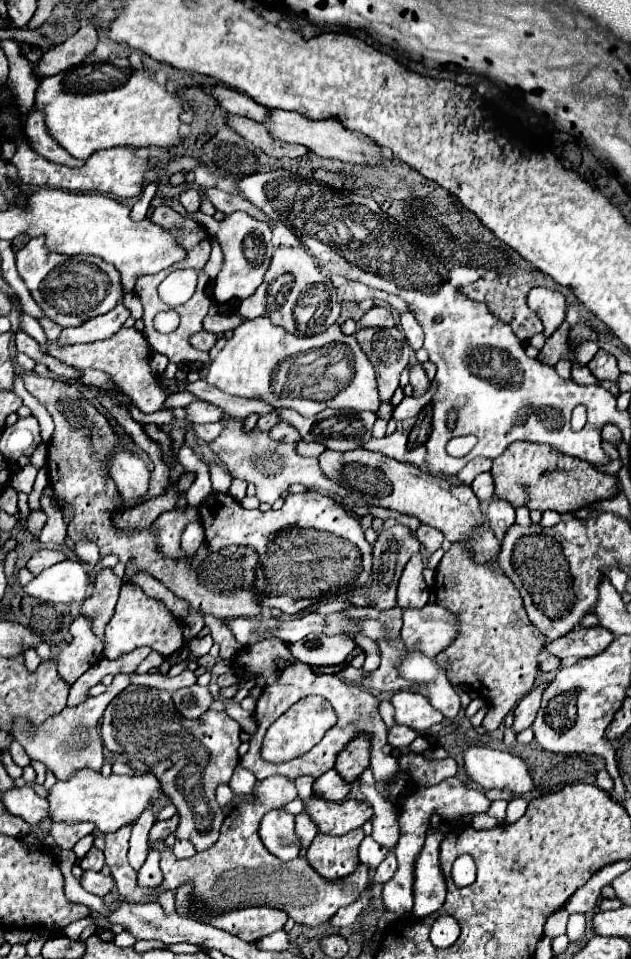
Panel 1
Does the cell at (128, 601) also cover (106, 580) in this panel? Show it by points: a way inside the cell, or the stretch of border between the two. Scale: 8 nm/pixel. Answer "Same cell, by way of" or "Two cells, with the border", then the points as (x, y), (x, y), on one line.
Two cells, with the border (103, 643), (105, 642), (104, 636), (106, 626), (109, 624), (109, 621), (113, 618), (114, 608), (116, 607), (121, 592), (122, 584), (124, 584)

